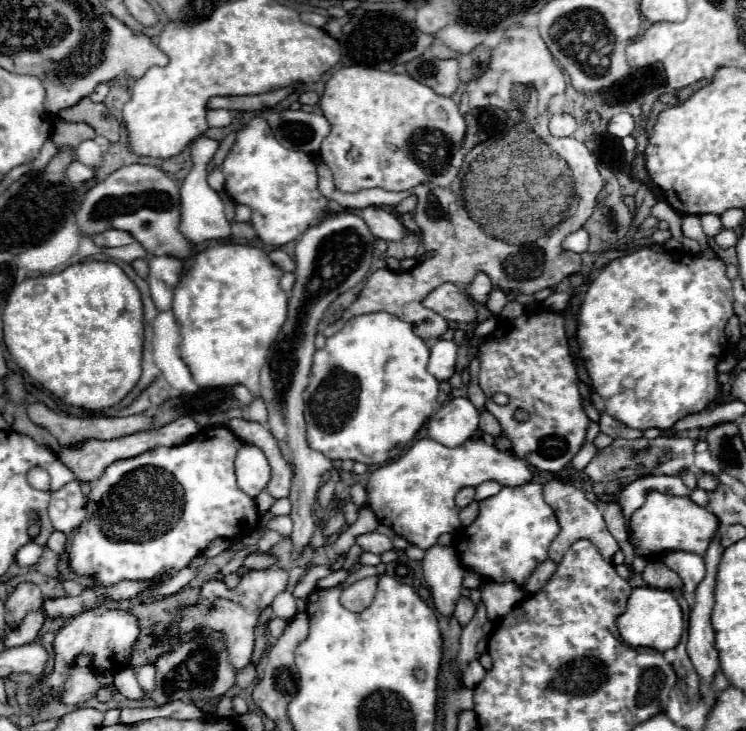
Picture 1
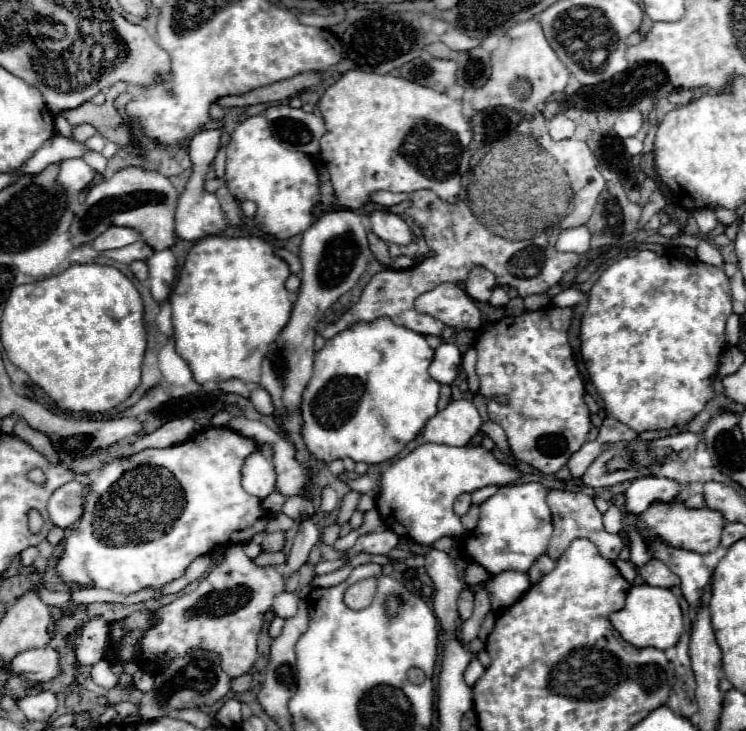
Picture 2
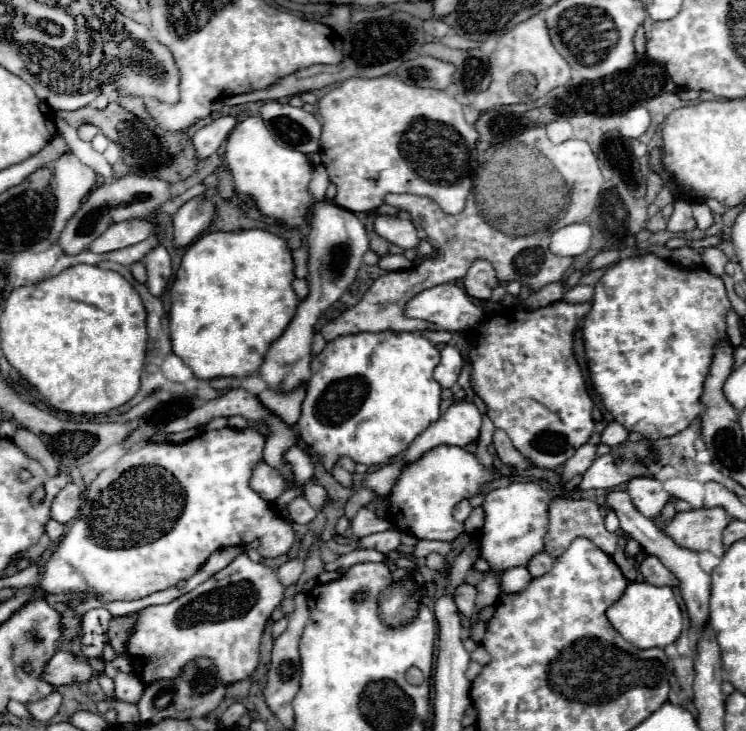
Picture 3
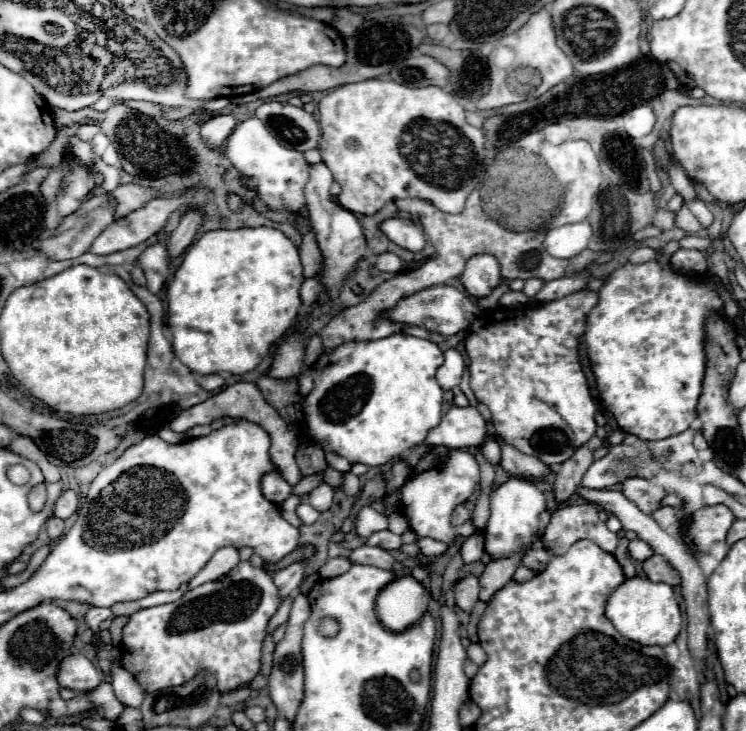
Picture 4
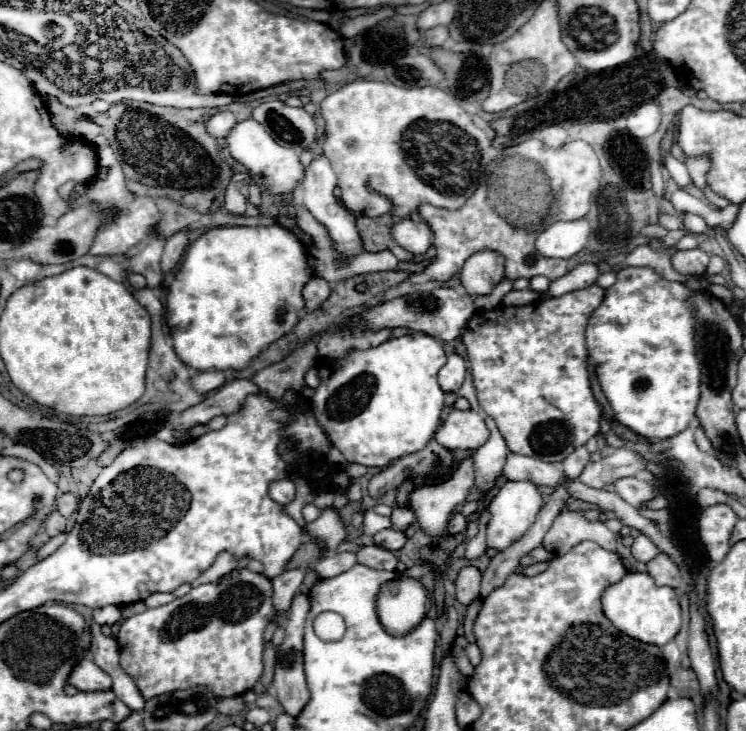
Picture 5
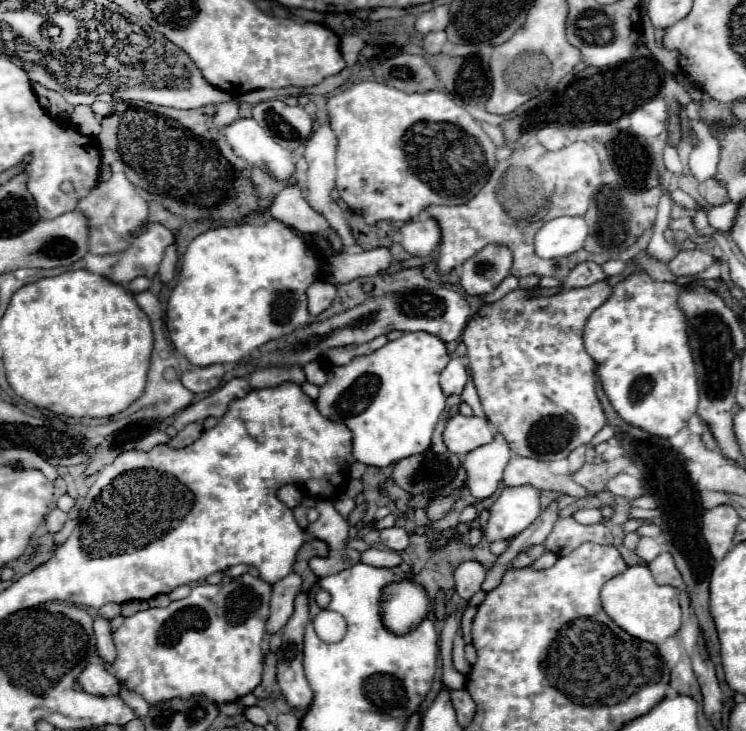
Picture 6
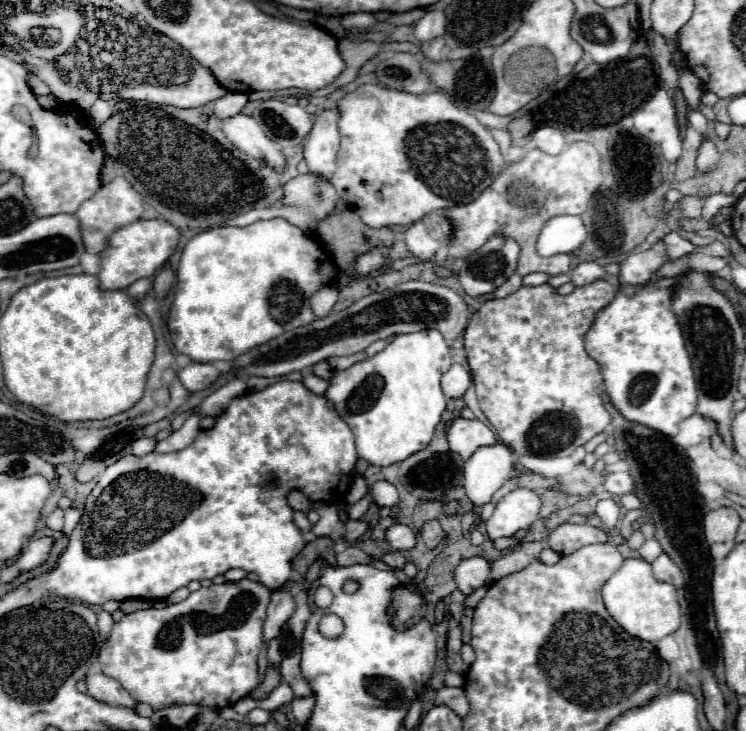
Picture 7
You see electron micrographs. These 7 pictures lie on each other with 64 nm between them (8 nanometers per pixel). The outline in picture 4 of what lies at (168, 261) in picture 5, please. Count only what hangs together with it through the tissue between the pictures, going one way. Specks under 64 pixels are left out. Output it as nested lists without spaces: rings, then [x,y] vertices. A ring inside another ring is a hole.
[[[188,212],[182,216],[178,228],[168,238],[168,246],[166,246],[168,258],[178,258],[180,254],[184,254],[184,250],[192,244],[200,222],[202,222],[202,214],[198,212]]]

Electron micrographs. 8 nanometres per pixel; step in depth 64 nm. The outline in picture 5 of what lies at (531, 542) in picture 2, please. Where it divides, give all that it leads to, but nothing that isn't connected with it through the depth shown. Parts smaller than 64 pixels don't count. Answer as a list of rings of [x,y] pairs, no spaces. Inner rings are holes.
[[[526,480],[524,482],[506,482],[488,506],[488,510],[490,510],[490,520],[488,520],[488,530],[486,530],[488,546],[504,550],[514,540],[518,540],[530,528],[530,524],[534,522],[536,514],[542,508],[542,504],[544,504],[542,496],[532,482],[526,482]]]

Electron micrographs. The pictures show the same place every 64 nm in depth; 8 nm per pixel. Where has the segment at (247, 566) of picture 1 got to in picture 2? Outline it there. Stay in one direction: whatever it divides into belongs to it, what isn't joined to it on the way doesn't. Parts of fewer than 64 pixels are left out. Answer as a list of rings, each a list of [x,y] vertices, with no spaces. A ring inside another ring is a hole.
[[[262,552],[254,562],[256,562],[258,566],[282,566],[284,558],[282,558],[282,552],[274,552],[274,554]]]

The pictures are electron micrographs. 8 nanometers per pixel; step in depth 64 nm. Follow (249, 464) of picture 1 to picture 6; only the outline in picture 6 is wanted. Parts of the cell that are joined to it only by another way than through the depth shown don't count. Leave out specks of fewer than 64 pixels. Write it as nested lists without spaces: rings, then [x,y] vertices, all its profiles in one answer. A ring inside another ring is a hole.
[[[284,486],[278,490],[278,498],[288,506],[288,508],[296,508],[302,504],[302,492],[296,486]]]

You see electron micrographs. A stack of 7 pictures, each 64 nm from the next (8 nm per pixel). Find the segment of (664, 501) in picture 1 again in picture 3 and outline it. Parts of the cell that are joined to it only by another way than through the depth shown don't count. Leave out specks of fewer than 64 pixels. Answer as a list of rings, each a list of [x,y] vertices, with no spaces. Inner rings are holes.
[[[700,508],[678,512],[670,524],[662,524],[660,518],[654,522],[674,538],[676,544],[690,548],[690,550],[708,550],[718,558],[724,556],[726,548],[722,544],[722,532],[730,522],[730,516],[722,508]]]

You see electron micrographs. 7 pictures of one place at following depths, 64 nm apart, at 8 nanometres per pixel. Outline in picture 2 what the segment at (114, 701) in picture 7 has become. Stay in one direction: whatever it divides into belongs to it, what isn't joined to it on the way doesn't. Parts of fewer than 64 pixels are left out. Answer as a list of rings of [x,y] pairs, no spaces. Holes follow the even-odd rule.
[[[54,648],[28,650],[12,660],[10,670],[32,682],[52,682],[60,676],[60,654]]]

